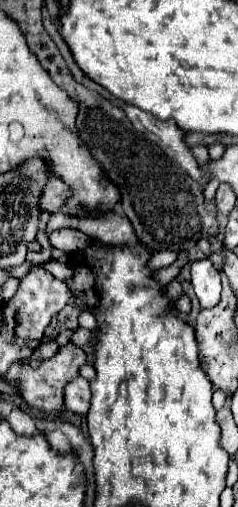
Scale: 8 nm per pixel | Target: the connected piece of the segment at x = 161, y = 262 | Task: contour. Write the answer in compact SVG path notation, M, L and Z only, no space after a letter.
M171 250L157 251L154 253L148 262L148 267L151 269L158 269L168 267L176 261L178 254L171 252Z

